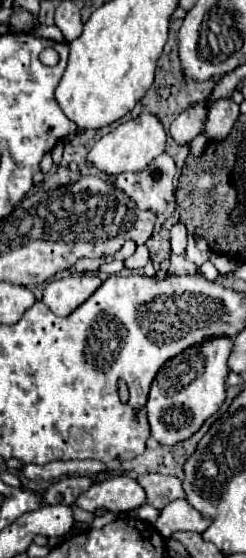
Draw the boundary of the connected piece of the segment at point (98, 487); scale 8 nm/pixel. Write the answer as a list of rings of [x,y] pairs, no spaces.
[[[126,474],[92,484],[90,490],[80,494],[80,498],[76,500],[76,504],[88,512],[94,512],[96,508],[124,512],[124,510],[134,510],[144,502],[146,502],[144,488]]]

